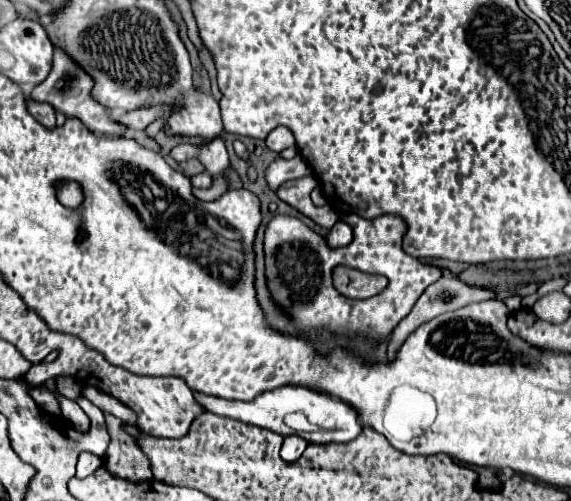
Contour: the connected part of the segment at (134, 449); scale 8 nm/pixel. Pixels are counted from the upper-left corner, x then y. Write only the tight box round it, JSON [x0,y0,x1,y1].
[104,413,150,481]

